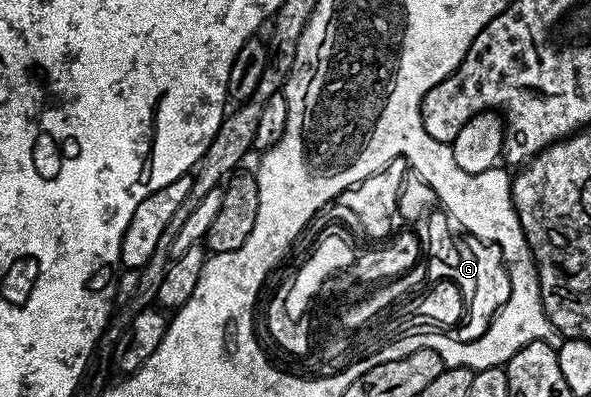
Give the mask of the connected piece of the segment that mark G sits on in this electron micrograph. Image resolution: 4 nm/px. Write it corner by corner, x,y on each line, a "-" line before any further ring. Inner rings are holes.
448,206
443,207
443,215
427,215
427,241
431,253
439,257
439,281
435,281
435,289
447,283
453,285
459,295
459,331
451,341
457,345
476,345
475,335
479,341
479,333
485,327
487,315
491,313
492,328
500,320
501,314
505,313
503,309
495,307
505,297
513,297
513,291
509,291
513,285
512,272
506,261
505,249
501,248
500,241
473,233
-
495,281
503,283
499,287
499,297
495,297
497,285
491,285

